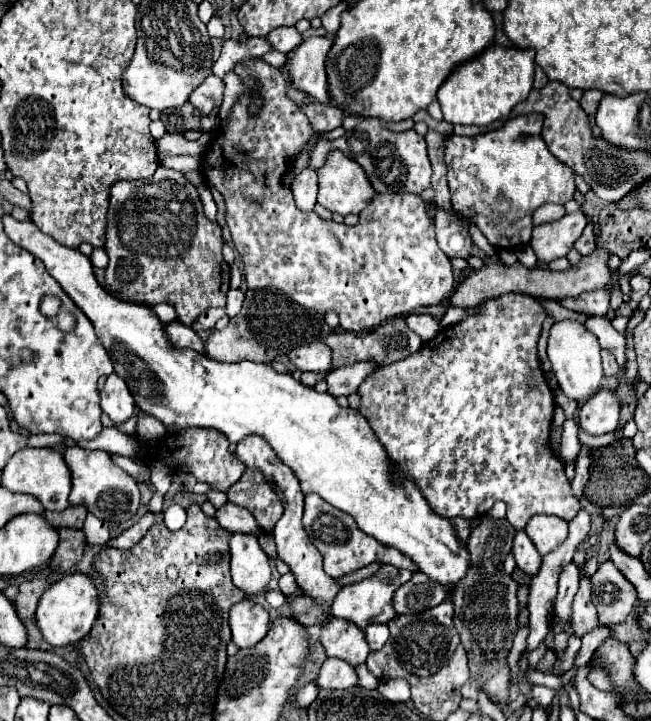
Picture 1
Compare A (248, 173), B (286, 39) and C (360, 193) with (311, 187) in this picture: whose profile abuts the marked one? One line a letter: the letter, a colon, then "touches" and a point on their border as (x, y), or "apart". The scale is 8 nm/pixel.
A: touches (295, 202)
B: apart
C: touches (317, 186)

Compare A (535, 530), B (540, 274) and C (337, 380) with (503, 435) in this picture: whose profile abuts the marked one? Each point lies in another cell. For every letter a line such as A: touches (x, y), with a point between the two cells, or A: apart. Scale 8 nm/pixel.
A: touches (545, 514)
B: touches (508, 293)
C: touches (367, 377)

